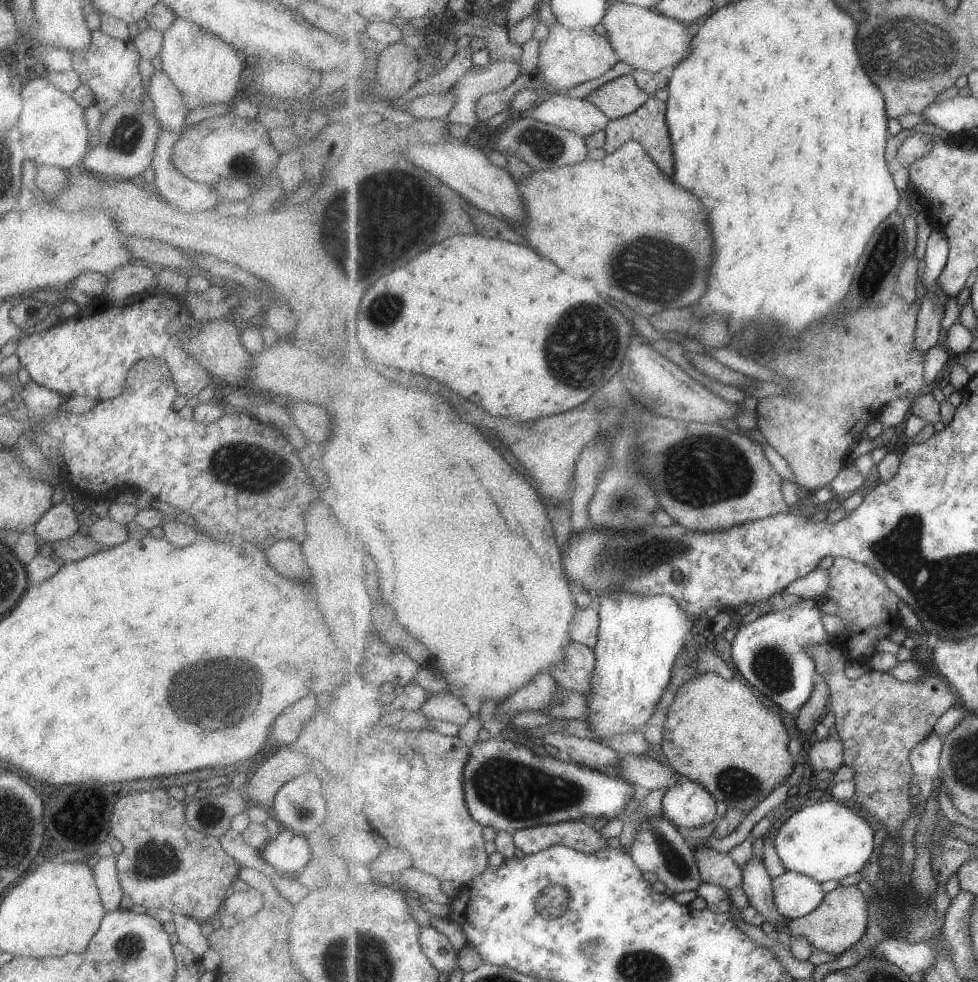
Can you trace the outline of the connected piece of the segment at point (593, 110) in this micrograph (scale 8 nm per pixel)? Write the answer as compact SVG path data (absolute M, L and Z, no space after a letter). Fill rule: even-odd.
M558 93L545 96L527 115L584 138L606 131L613 121L588 98L574 99Z

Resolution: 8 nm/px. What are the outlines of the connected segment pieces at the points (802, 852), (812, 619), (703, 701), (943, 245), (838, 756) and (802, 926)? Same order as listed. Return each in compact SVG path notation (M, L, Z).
M818 801L789 817L777 832L777 849L790 871L804 873L819 883L844 881L864 870L876 850L877 822L868 818L855 802Z
M803 599L795 607L766 613L741 628L732 644L733 658L740 673L776 705L793 715L798 715L814 696L819 679L817 660L810 658L806 647L830 640L819 604L815 599Z
M715 672L694 677L679 690L673 698L664 726L663 749L673 769L680 776L687 775L702 783L729 809L741 808L750 812L756 808L775 788L786 782L798 761L790 752L792 738L786 724L782 722L782 716L766 708L750 684L725 679Z
M935 226L927 242L925 261L927 263L925 272L926 290L931 293L931 288L936 286L938 278L943 274L943 270L948 266L951 254L951 242L948 233L938 226Z
M828 736L822 741L815 741L807 751L810 770L814 773L826 770L837 774L847 764L845 750L845 742L842 738L836 739L834 736Z
M840 885L836 890L827 894L819 909L811 915L792 920L789 927L797 938L802 938L802 936L806 938L814 950L841 955L866 936L871 921L870 908L868 894L864 894L860 888L856 888L856 885Z

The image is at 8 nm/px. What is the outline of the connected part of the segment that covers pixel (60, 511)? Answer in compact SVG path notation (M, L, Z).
M66 501L52 505L32 526L41 542L56 542L73 535L82 524L81 516Z

